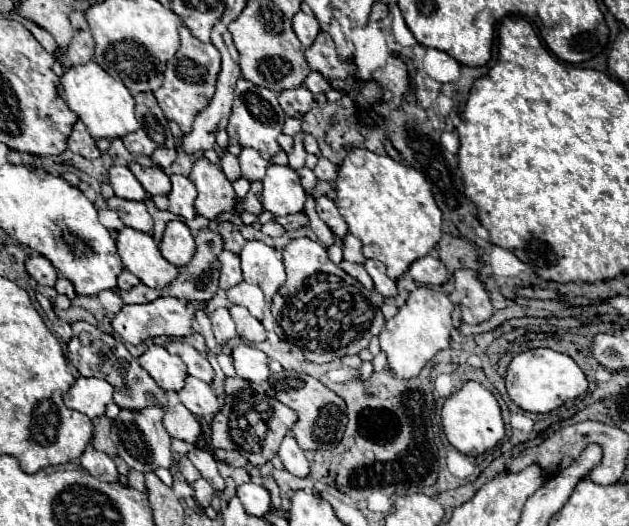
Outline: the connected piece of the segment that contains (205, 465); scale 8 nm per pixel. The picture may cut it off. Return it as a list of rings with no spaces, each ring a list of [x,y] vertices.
[[[195,448],[195,450],[187,452],[185,456],[187,456],[187,458],[193,462],[193,466],[201,472],[201,476],[207,478],[207,480],[213,484],[215,490],[223,490],[225,484],[223,484],[223,478],[219,476],[219,472],[217,472],[217,462],[215,462],[215,458],[213,458],[207,450]]]

